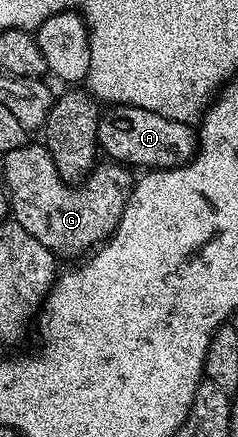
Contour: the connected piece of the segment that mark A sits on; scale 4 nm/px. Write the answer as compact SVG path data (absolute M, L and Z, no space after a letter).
M115 104L107 107L98 118L98 142L104 142L101 151L111 161L123 165L139 164L142 170L181 168L194 159L200 140L184 120L164 118L164 114L144 110L131 104Z

